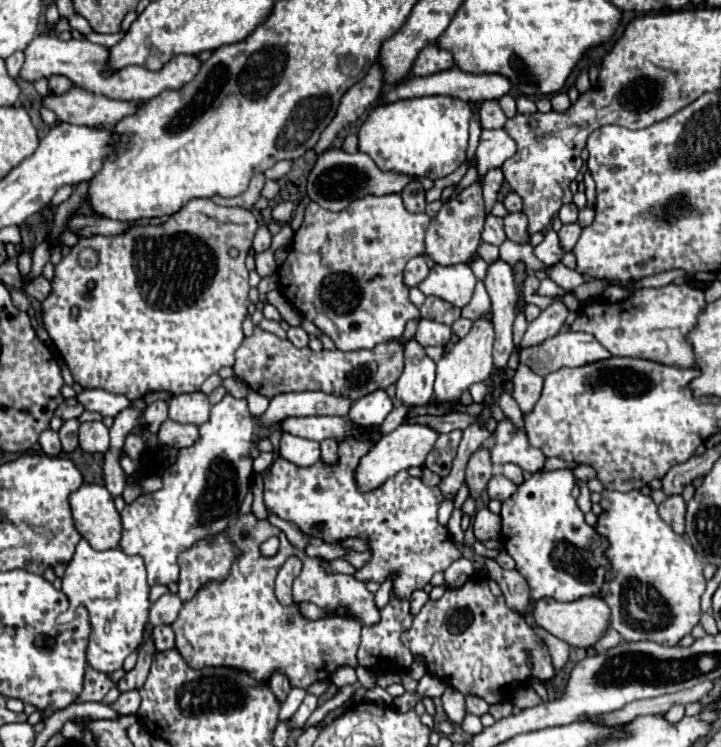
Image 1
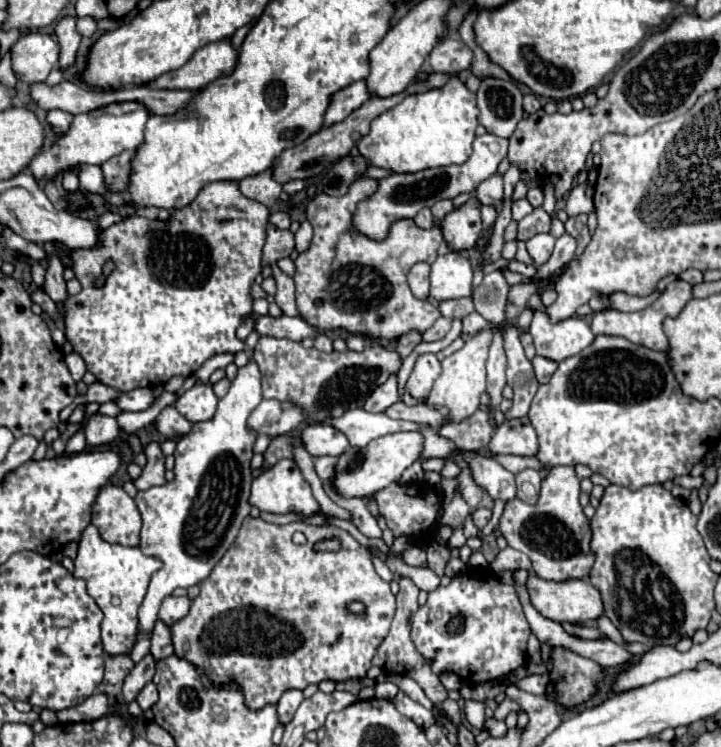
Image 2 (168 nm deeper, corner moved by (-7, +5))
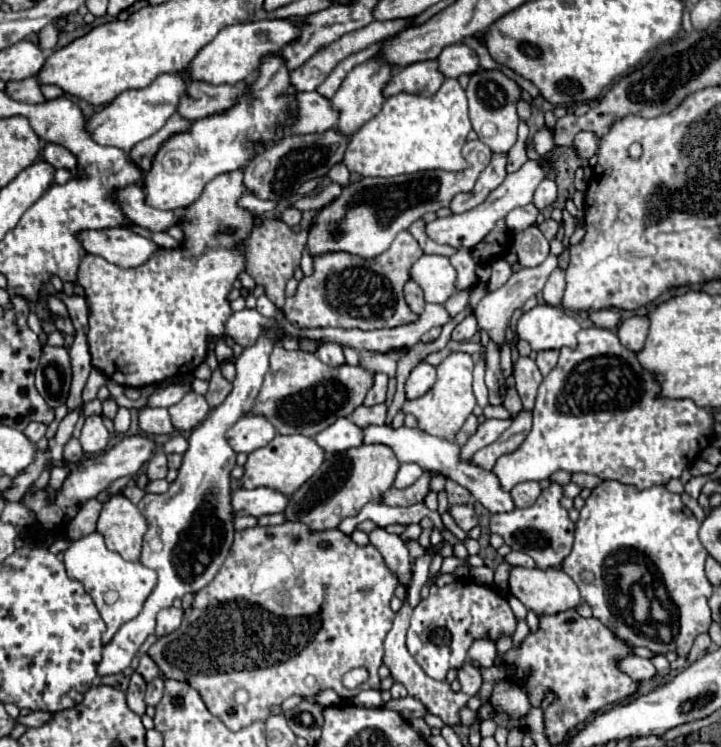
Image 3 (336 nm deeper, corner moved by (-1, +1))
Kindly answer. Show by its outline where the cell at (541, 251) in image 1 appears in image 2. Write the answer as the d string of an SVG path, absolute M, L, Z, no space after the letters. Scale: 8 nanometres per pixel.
M535 234L525 244L527 244L527 252L535 260L535 264L541 266L541 264L545 264L549 260L551 250L555 246L555 238L551 234Z

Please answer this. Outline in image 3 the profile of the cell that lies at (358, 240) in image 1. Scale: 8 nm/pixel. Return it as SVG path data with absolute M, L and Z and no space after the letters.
M399 232L391 248L377 258L365 260L353 254L325 254L313 260L313 274L299 282L297 294L285 300L283 316L297 328L395 328L417 318L403 298L409 266L423 256L409 232Z

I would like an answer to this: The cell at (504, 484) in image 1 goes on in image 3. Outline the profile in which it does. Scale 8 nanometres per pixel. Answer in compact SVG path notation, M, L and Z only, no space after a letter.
M367 426L363 428L365 430L365 444L385 444L389 446L397 460L399 462L415 462L419 464L421 468L425 470L437 470L441 472L443 476L459 482L461 486L465 486L489 512L511 512L515 508L513 500L511 500L511 494L503 492L499 482L497 482L497 476L489 470L481 470L479 466L473 466L471 462L463 462L459 460L459 446L453 444L453 442L445 442L441 438L435 438L435 436L429 436L425 432L421 432L419 428L399 428L399 430L393 430L389 426Z

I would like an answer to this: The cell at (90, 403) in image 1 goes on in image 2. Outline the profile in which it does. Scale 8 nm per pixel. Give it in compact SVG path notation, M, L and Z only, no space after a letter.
M135 388L129 392L121 392L115 400L115 404L127 412L147 410L149 406L153 406L153 402L155 402L155 398L151 394L151 388Z

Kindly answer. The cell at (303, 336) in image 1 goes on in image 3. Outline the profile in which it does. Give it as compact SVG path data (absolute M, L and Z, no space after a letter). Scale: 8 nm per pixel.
M325 342L323 346L319 346L317 350L317 356L321 358L321 362L325 362L327 366L343 366L345 364L345 356L343 356L343 348L339 344L333 344L333 342Z

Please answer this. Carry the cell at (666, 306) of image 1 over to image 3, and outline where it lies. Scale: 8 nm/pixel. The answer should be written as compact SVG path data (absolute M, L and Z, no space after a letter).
M633 316L633 318L627 318L627 320L621 322L617 334L619 334L623 346L627 346L629 350L637 352L645 344L647 330L649 330L647 316Z

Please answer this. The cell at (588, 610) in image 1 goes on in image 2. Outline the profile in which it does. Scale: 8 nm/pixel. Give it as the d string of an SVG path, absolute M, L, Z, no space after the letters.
M533 572L527 580L527 590L531 594L531 604L545 616L555 622L575 622L585 624L589 620L597 620L603 616L603 600L599 590L591 586L587 580L567 580L567 582L547 582Z

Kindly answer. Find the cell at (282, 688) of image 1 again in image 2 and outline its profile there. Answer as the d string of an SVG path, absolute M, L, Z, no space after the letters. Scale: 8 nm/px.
M291 688L291 690L285 690L285 692L283 692L283 696L281 696L279 704L277 704L277 706L279 706L279 720L281 720L283 724L287 724L287 722L293 718L293 714L295 714L295 710L299 708L301 700L303 700L303 692L301 692L301 690Z

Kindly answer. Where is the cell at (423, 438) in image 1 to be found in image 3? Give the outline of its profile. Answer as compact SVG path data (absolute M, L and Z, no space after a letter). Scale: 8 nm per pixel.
M363 444L359 448L349 448L341 454L331 454L321 464L317 474L313 474L309 482L305 482L297 492L291 494L289 504L283 512L285 520L305 524L309 532L337 528L343 518L357 516L367 502L379 500L379 496L393 486L397 470L399 462L393 450L383 444Z

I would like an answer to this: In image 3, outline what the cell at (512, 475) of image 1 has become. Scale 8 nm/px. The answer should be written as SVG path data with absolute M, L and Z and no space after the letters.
M521 482L511 490L511 498L517 508L533 506L533 502L539 498L539 494L541 494L539 482Z

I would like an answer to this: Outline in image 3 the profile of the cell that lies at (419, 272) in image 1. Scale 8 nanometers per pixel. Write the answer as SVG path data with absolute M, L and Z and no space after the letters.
M409 280L409 282L405 284L405 300L407 300L409 308L411 308L415 314L421 314L421 310L425 308L425 298L423 298L423 294L421 294L421 288L419 288L413 280Z

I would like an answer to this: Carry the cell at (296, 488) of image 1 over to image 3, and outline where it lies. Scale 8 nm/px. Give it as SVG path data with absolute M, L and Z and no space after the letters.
M239 488L231 494L231 506L235 516L263 516L263 514L277 514L283 512L289 502L289 496L277 494L275 490L265 490L265 488L255 488L255 490L245 490Z

